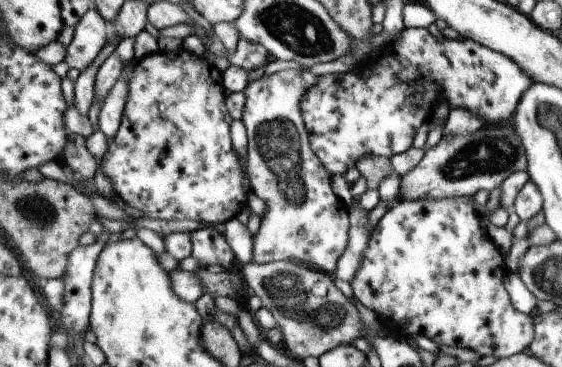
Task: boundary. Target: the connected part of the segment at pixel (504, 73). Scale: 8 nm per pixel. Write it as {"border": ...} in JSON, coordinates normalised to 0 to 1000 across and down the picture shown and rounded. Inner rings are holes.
{"border":[[[722,76],[712,101],[705,106],[705,150],[701,139],[685,139],[673,150],[662,147],[649,158],[649,166],[642,174],[628,180],[612,199],[598,199],[564,210],[566,221],[562,232],[548,240],[548,253],[543,259],[543,270],[537,270],[537,313],[543,316],[544,351],[550,357],[552,390],[555,392],[559,417],[566,422],[566,433],[573,436],[578,447],[580,460],[587,463],[591,477],[610,477],[626,455],[635,455],[642,433],[648,433],[651,422],[671,422],[673,428],[698,428],[698,422],[719,417],[733,401],[733,384],[740,373],[740,357],[747,351],[747,341],[762,335],[767,311],[772,297],[779,289],[779,272],[792,270],[797,289],[808,297],[829,297],[829,302],[840,302],[851,324],[861,324],[861,335],[867,338],[899,338],[911,330],[916,302],[920,300],[922,281],[929,275],[936,243],[943,237],[947,226],[952,226],[950,215],[943,210],[941,196],[934,196],[918,166],[907,161],[907,153],[893,150],[893,142],[879,139],[874,128],[865,128],[863,120],[851,117],[840,106],[820,104],[820,106],[794,106],[779,114],[769,90],[760,76]],[[706,210],[712,210],[715,221],[730,213],[733,221],[733,248],[740,243],[738,259],[722,259],[722,232],[708,229]],[[751,221],[754,221],[754,270],[744,264],[744,243],[751,243]]]}

